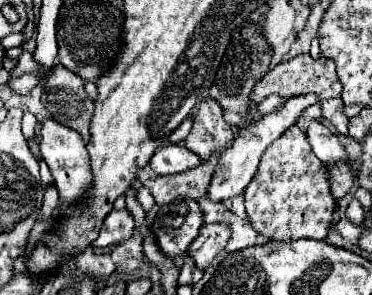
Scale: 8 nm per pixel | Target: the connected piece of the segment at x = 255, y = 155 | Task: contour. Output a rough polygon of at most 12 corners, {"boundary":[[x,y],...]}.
{"boundary":[[315,94],[289,98],[279,110],[241,128],[219,156],[207,198],[241,194],[265,148]]}

